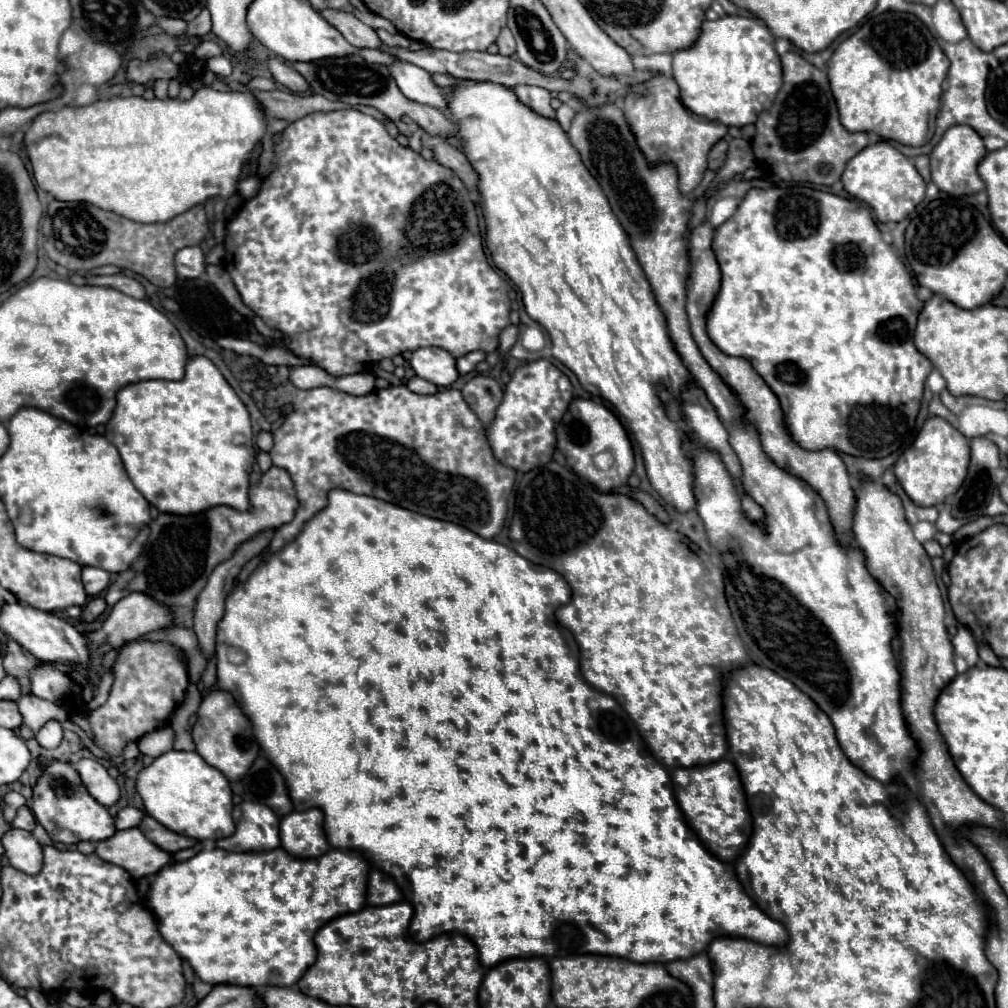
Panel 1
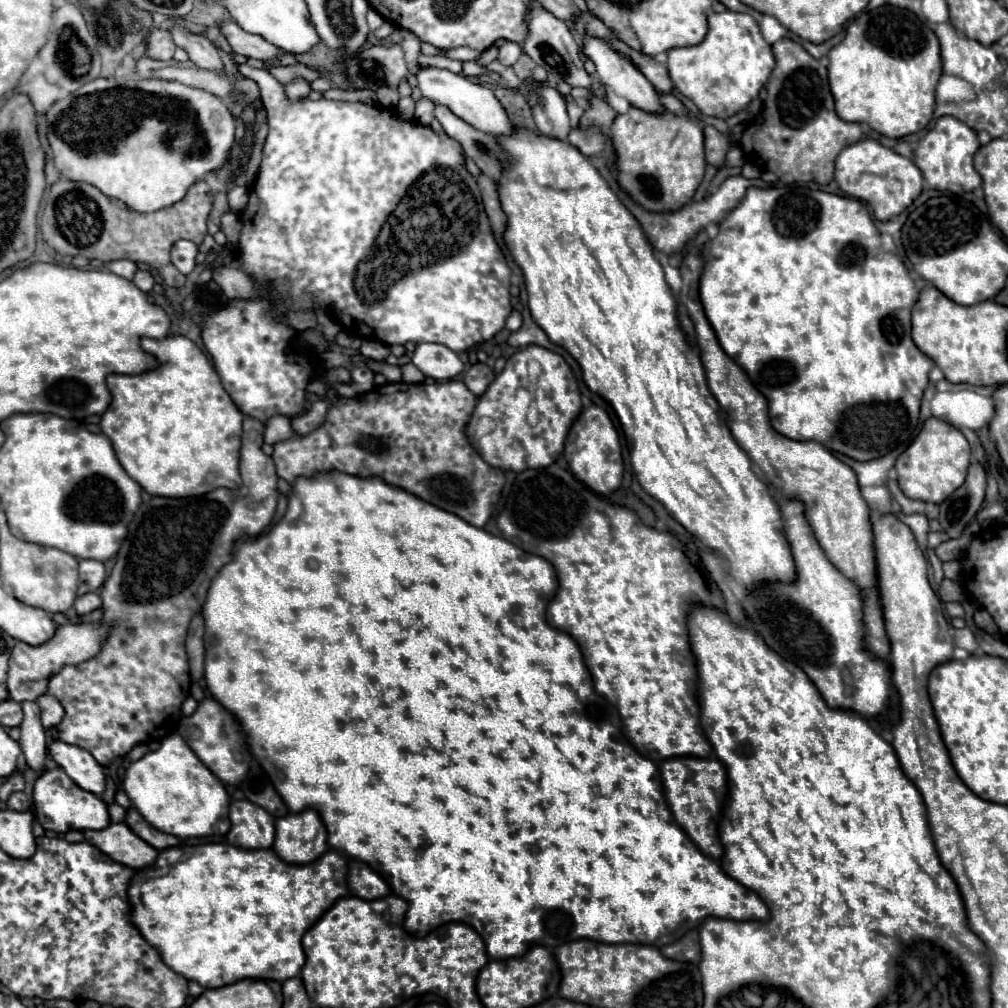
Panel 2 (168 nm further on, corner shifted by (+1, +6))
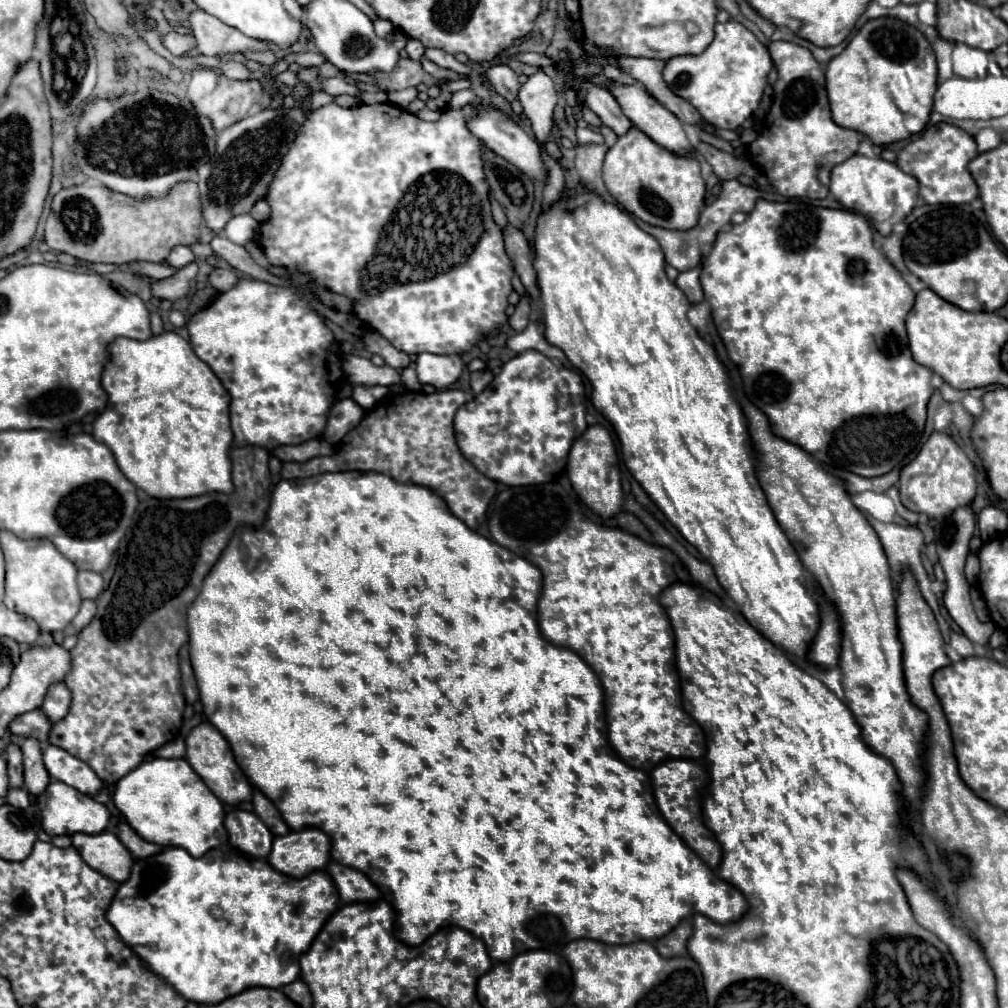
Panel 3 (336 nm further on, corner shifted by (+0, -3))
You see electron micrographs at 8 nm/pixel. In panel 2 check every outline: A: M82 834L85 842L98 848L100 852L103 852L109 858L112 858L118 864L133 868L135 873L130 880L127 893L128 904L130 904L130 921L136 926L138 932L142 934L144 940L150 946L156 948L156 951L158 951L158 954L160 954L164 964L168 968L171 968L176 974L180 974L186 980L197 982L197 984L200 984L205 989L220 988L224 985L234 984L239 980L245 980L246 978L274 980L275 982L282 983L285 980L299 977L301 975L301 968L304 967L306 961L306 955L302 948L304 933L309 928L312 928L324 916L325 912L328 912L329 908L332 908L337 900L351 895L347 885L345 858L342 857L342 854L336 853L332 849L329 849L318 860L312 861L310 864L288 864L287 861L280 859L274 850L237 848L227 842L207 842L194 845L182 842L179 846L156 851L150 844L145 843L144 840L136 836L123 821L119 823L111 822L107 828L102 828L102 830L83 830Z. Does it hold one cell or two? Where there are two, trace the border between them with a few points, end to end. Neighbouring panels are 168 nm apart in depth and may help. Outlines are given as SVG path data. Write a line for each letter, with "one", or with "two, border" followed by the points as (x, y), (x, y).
A: two, border (158, 851), (157, 856), (150, 864), (140, 867), (135, 871)

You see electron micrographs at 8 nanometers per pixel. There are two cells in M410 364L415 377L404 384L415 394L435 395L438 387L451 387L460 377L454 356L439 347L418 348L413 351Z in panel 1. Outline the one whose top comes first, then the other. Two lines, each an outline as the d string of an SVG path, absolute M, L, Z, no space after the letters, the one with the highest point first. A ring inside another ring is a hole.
M439 347L418 348L413 351L410 364L415 375L432 382L434 386L451 387L460 377L454 356Z
M415 375L414 378L411 378L411 380L406 381L404 384L415 394L435 395L438 393L438 386L434 386L432 382L425 381L424 378L417 375Z

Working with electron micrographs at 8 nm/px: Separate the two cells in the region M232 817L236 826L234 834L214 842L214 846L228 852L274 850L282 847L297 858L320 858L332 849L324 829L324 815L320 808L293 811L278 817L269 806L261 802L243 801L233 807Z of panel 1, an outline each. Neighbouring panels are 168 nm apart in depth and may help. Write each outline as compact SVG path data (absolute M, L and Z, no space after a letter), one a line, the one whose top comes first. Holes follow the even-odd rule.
M243 801L233 807L234 834L214 842L228 852L274 850L280 847L280 817L261 802Z
M320 808L293 811L280 817L280 847L297 858L320 858L332 849L327 841L324 829L324 815Z

